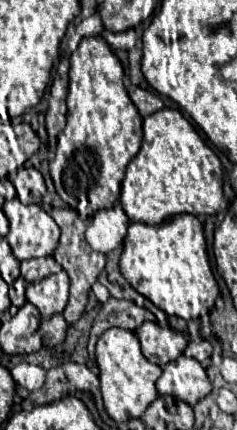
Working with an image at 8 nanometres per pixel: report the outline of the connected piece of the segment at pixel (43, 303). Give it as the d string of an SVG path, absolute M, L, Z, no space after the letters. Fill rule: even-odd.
M58 272L52 276L42 278L40 282L32 282L26 288L26 298L38 310L42 320L52 318L54 314L62 312L68 302L68 276L66 272Z

